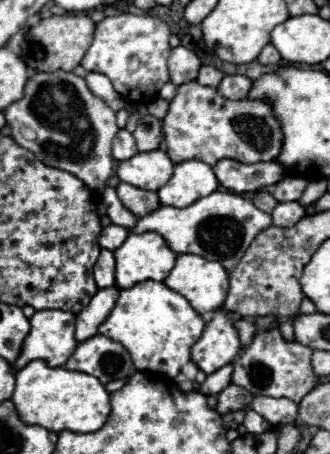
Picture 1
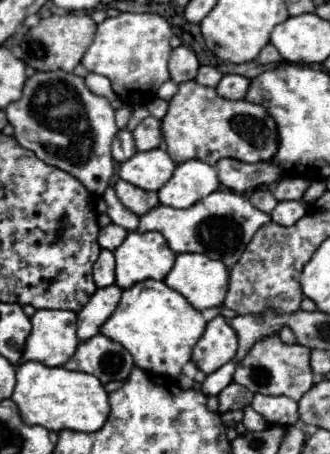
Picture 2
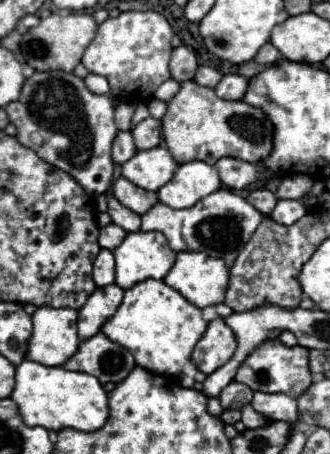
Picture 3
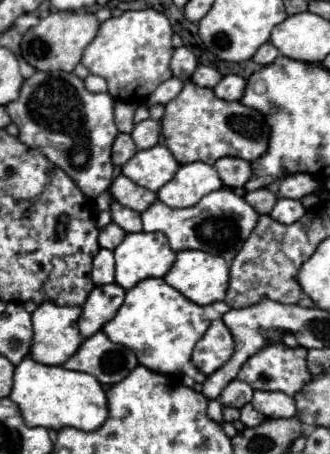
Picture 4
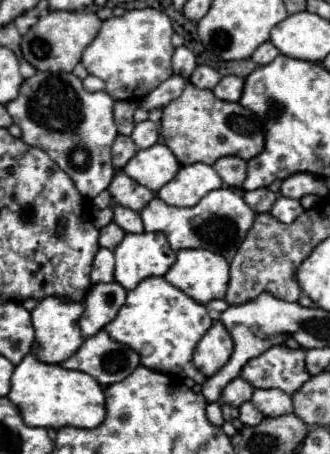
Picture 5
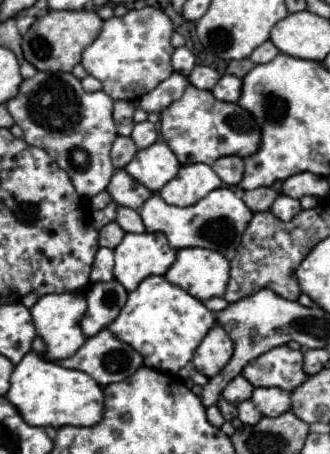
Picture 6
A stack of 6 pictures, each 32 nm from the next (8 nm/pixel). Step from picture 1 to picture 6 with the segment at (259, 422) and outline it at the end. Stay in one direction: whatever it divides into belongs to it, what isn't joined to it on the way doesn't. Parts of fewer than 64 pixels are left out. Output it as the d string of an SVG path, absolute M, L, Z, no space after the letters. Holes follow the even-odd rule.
M244 400L236 408L238 408L238 418L242 424L256 424L262 418L262 414L256 410L252 400Z

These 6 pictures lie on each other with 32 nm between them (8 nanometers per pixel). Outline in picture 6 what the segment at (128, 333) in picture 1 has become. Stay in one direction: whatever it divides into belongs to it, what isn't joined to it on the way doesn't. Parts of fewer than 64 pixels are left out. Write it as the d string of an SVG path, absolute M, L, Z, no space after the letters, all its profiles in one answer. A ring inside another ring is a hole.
M148 276L134 292L128 294L120 316L108 326L108 330L136 348L136 352L144 356L144 364L148 368L176 374L192 360L196 348L214 324L216 316L202 300L190 296L180 286L170 284L164 276Z

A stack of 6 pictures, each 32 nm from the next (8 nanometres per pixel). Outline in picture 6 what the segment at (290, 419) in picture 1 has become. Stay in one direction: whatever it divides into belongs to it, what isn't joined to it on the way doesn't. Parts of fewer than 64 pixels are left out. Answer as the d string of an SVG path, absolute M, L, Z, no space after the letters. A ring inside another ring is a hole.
M254 388L250 400L264 416L280 416L290 410L290 394L282 388Z

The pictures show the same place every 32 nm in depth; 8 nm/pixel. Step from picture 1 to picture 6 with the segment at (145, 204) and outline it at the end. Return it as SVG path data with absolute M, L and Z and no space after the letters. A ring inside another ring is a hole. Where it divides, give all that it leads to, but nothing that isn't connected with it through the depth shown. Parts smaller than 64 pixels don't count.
M116 170L114 176L110 178L106 190L118 206L128 206L134 210L138 210L140 204L144 204L144 200L148 200L148 196L152 196L152 192L148 188L144 188L138 180L134 180L126 170Z

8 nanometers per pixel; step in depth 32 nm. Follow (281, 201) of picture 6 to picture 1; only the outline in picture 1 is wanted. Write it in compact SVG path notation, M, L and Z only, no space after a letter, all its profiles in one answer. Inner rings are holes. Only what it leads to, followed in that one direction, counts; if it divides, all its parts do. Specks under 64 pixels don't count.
M280 202L272 212L272 220L276 226L288 228L288 226L294 226L304 214L306 210L300 202Z

